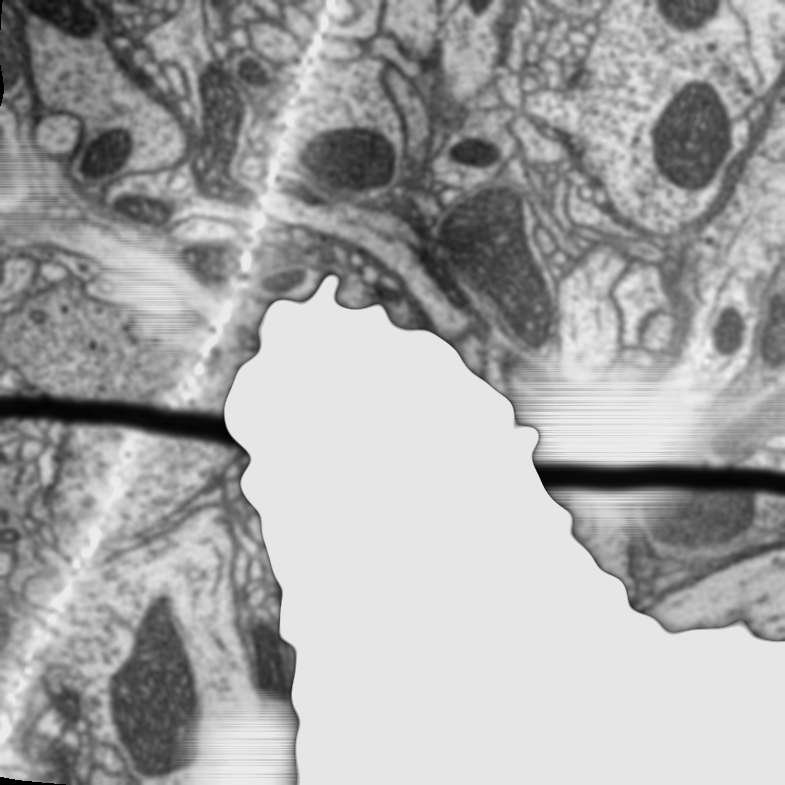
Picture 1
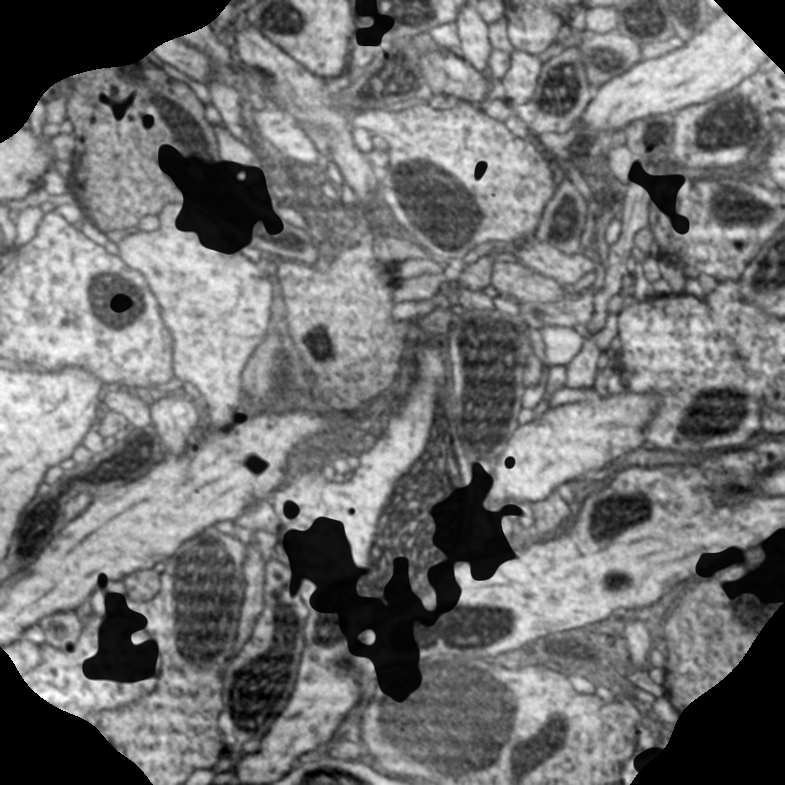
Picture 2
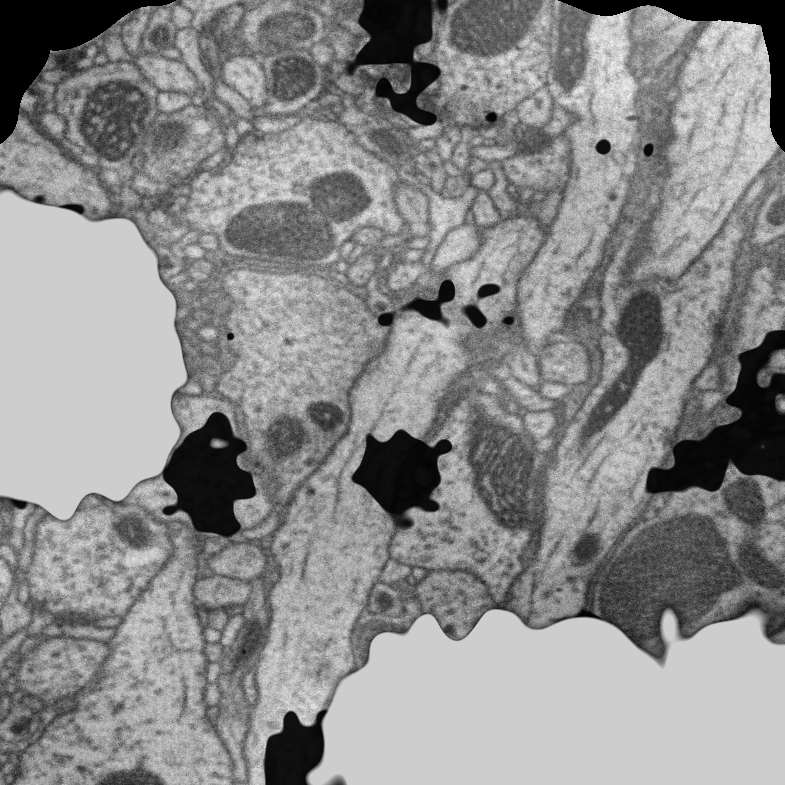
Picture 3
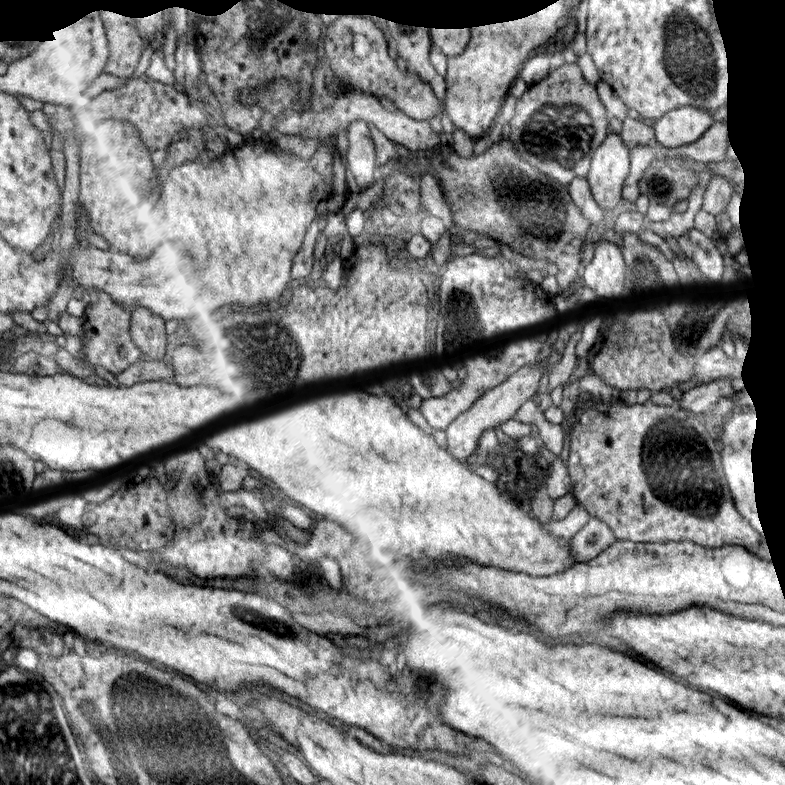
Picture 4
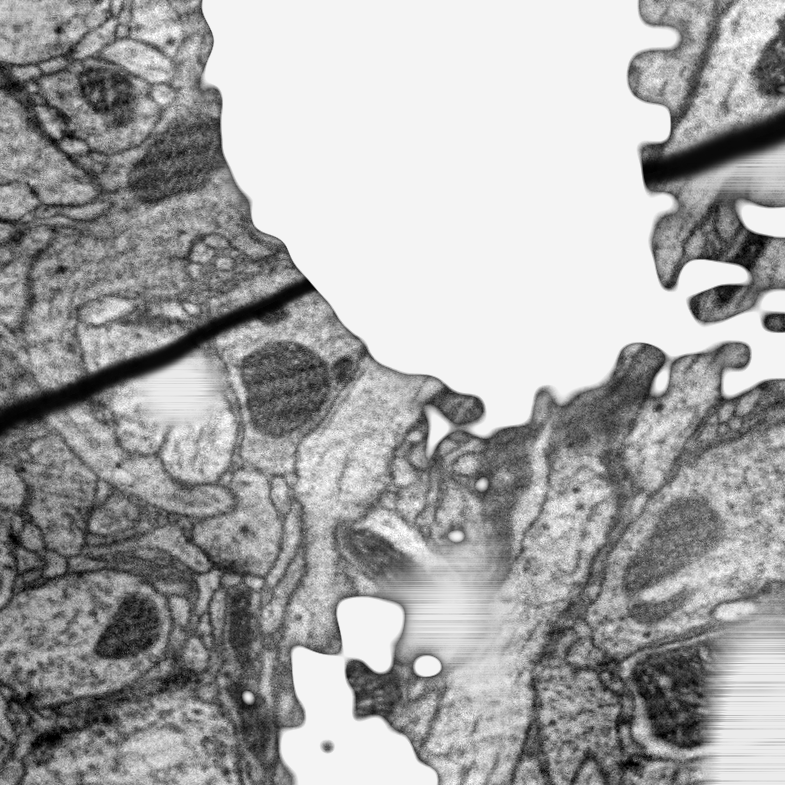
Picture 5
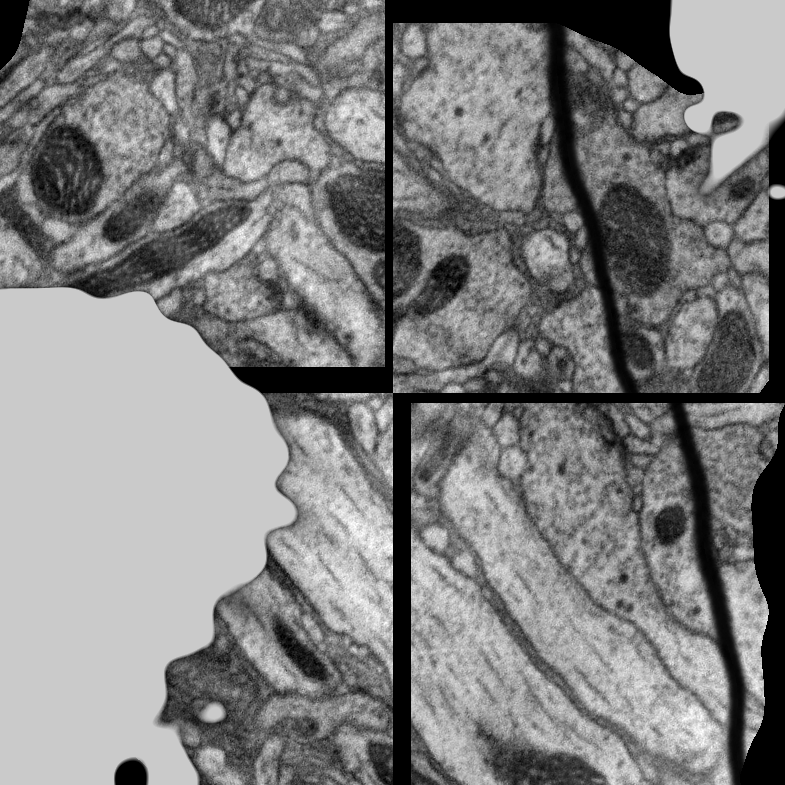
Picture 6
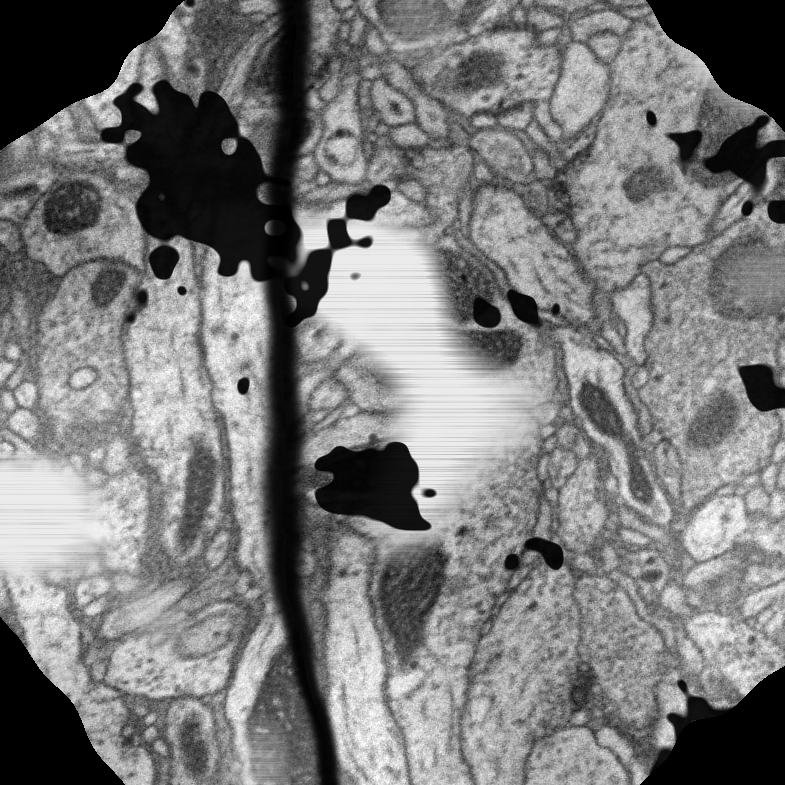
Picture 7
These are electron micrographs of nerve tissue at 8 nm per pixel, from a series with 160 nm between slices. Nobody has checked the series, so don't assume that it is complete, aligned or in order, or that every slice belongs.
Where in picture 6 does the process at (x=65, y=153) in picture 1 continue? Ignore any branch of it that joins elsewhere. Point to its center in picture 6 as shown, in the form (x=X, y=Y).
(x=648, y=77)

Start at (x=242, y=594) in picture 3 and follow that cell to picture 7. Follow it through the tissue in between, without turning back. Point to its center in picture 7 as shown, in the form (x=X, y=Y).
(x=443, y=172)

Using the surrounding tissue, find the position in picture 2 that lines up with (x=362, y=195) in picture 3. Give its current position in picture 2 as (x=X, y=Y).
(x=513, y=233)

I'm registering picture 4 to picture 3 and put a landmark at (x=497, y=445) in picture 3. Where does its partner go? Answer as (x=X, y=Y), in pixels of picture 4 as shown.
(x=279, y=551)

